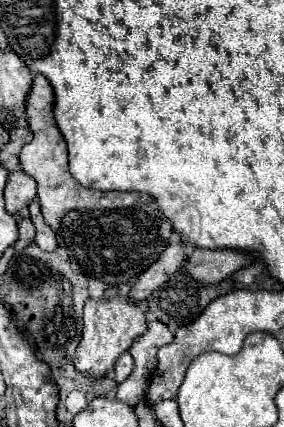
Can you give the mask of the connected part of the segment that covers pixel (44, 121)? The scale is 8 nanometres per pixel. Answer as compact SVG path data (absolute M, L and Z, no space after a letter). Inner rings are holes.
M36 74L32 82L32 92L28 94L28 122L34 132L34 140L26 144L20 152L20 164L26 174L30 174L38 182L38 200L42 206L44 220L50 224L58 238L58 246L66 250L68 258L76 264L76 268L86 274L88 278L96 278L104 284L126 284L134 278L138 278L152 262L158 260L158 256L168 246L168 240L172 236L172 222L162 214L158 202L150 198L148 194L140 192L98 192L92 188L84 188L80 182L76 182L68 170L66 162L66 142L62 138L62 132L56 126L54 120L54 92L50 82Z

